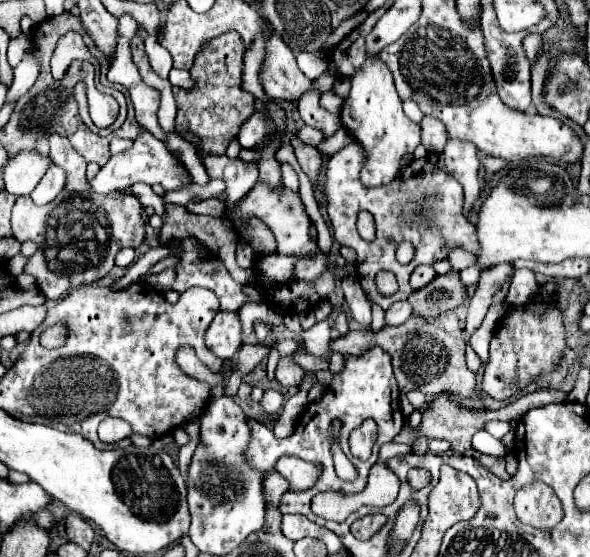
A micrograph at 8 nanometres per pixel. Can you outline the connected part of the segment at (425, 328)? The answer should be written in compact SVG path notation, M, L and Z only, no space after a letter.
M455 312L439 314L437 318L423 318L423 316L411 316L401 326L385 326L381 332L371 332L369 328L351 330L347 336L331 340L329 350L339 352L341 356L361 356L369 348L381 346L387 350L393 358L393 370L401 392L419 390L425 396L439 396L447 394L461 402L463 406L481 408L481 396L475 388L475 374L465 364L465 340L463 332L459 330L459 322Z

